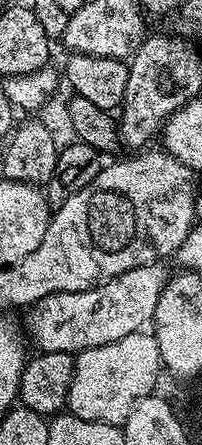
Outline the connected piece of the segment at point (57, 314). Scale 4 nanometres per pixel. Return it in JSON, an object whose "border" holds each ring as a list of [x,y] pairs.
{"border":[[[161,263],[140,265],[90,289],[39,299],[24,314],[28,340],[32,344],[34,341],[42,353],[59,351],[76,355],[91,347],[115,343],[115,339],[123,339],[123,335],[142,332],[152,322],[161,293],[171,280],[171,273],[163,266]]]}

